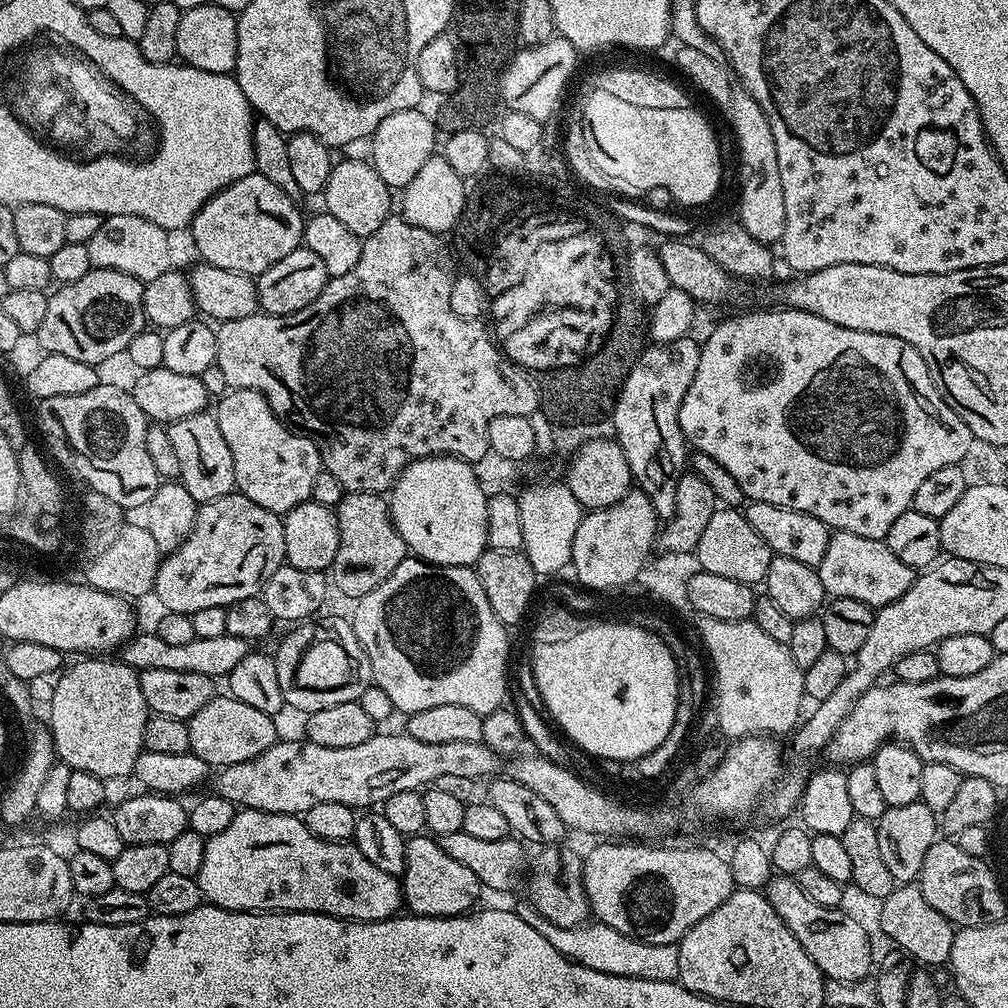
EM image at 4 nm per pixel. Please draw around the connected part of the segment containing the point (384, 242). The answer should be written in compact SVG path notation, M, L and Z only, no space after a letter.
M389 214L386 222L374 230L374 234L362 243L362 254L358 266L350 274L342 274L329 279L328 285L318 294L318 298L302 311L289 316L270 316L257 314L250 318L234 318L223 321L216 328L216 362L222 368L229 389L249 388L262 392L274 414L283 420L293 432L310 438L320 449L320 462L323 471L334 474L342 482L345 492L379 492L387 493L395 484L407 464L427 456L459 456L469 462L477 462L490 449L490 424L499 415L520 415L529 418L537 413L532 408L535 396L532 387L513 371L500 356L493 351L480 328L469 320L463 320L454 310L450 310L450 290L454 286L458 269L452 265L452 252L444 245L443 235L436 235L420 229L408 228L402 223L399 214Z

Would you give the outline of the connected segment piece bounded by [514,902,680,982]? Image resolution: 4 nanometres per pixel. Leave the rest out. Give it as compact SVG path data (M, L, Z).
M531 902L515 905L514 911L526 926L538 930L554 950L558 950L573 964L581 964L590 970L598 970L602 974L614 974L626 978L639 980L653 980L654 982L679 981L678 947L675 944L647 944L645 940L636 940L632 936L622 934L610 926L599 922L585 922L579 928L554 926L554 922L542 918Z

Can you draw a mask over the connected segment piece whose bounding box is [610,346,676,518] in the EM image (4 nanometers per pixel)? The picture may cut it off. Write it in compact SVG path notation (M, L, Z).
M651 346L636 356L634 363L627 369L615 396L615 403L610 409L614 439L632 471L635 487L650 498L657 517L667 518L672 515L672 505L676 502L676 480L668 473L664 465L664 444L666 438L658 428L658 418L654 414L655 399L658 396L660 381L670 366L669 356L660 346Z

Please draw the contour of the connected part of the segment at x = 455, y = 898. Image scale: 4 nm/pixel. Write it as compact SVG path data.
M431 835L413 836L406 843L406 866L402 877L404 904L414 916L462 916L473 907L482 885L467 866L450 858Z

